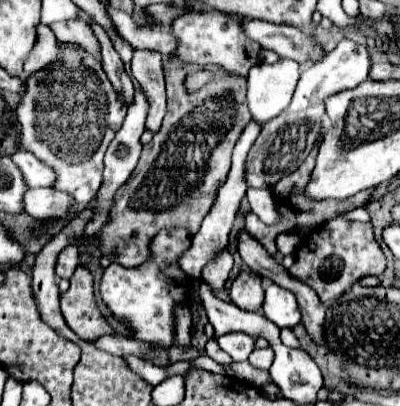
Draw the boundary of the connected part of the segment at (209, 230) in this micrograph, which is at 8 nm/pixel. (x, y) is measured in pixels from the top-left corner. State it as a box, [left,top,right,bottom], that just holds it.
[182,120,262,280]

